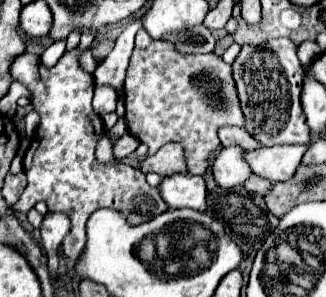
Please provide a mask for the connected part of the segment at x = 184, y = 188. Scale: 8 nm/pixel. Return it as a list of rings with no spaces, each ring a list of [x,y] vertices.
[[[187,173],[169,175],[169,177],[161,179],[157,189],[159,189],[163,201],[171,209],[189,207],[189,209],[205,211],[205,207],[207,207],[205,205],[207,191],[205,191],[203,177],[193,177],[193,175],[187,175]]]

